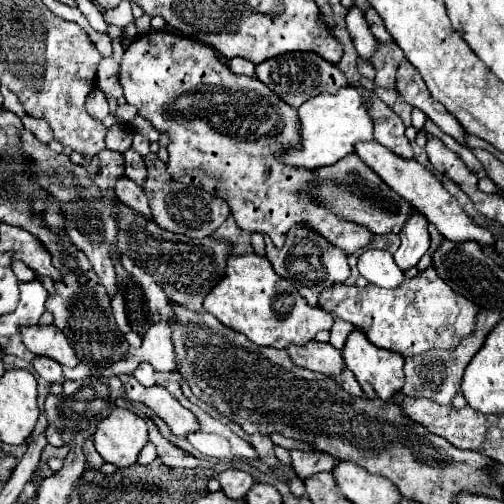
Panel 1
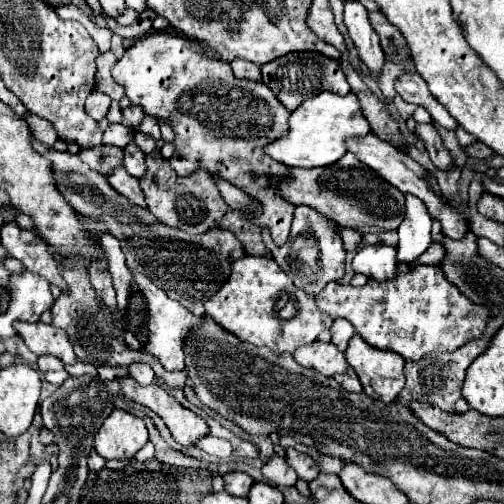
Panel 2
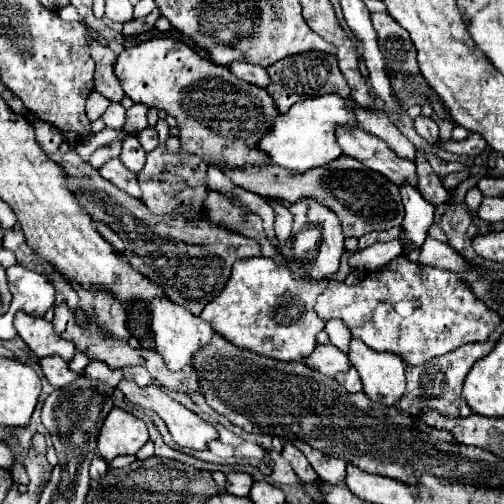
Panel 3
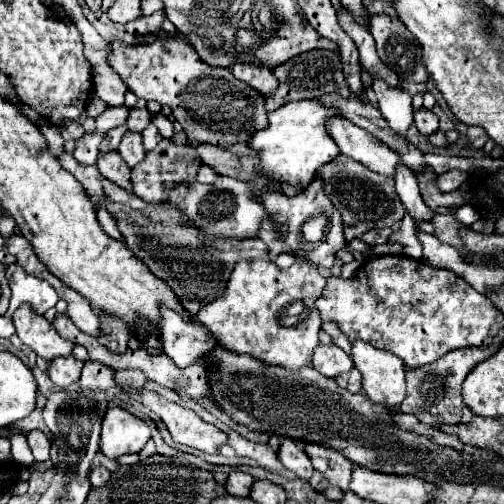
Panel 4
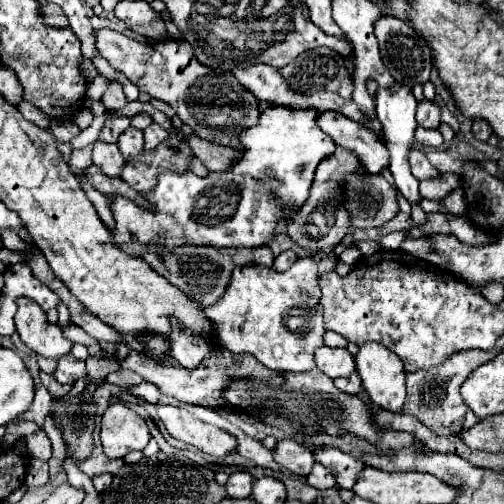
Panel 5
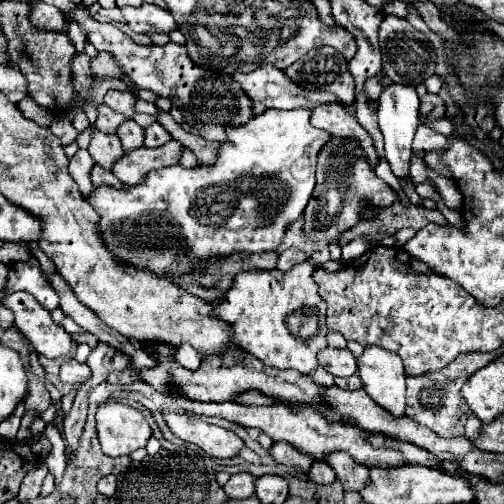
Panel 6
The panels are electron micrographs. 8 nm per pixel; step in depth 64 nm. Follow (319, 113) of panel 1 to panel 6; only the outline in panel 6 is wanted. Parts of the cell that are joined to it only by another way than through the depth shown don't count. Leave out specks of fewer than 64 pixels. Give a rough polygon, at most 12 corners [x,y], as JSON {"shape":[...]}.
{"shape":[[310,110],[226,128],[214,166],[88,202],[118,260],[278,248],[330,136]]}

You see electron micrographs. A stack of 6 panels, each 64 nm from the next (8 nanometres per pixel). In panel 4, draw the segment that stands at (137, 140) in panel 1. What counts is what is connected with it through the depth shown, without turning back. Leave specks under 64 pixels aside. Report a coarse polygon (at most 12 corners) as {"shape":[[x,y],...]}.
{"shape":[[154,124],[142,130],[142,144],[152,150],[162,136]]}

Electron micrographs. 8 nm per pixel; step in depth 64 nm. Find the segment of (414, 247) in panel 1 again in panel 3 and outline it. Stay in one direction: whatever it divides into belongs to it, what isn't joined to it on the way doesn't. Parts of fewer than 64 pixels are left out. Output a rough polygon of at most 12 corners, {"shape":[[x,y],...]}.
{"shape":[[408,184],[400,186],[406,216],[400,224],[412,248],[422,248],[434,206]]}

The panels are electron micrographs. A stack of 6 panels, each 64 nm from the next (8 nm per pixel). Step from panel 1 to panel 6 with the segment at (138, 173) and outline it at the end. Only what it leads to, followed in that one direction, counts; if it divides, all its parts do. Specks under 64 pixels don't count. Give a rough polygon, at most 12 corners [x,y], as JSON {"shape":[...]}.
{"shape":[[134,120],[120,126],[124,152],[140,148],[144,130]]}

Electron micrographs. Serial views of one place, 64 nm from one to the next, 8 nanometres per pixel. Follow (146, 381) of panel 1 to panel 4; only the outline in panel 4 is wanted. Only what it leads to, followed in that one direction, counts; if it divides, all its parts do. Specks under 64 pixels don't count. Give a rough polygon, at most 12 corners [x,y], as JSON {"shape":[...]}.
{"shape":[[126,368],[116,372],[118,386],[142,388],[144,372]]}

